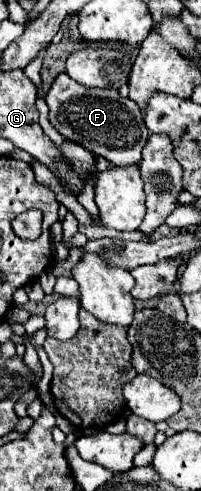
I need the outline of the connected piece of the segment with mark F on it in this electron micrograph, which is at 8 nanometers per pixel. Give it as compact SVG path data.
M59 73L49 87L45 101L49 105L49 123L67 141L85 147L93 155L105 157L113 165L137 165L141 161L149 131L139 107L129 97L121 97L115 89L89 89L69 79L67 73Z

